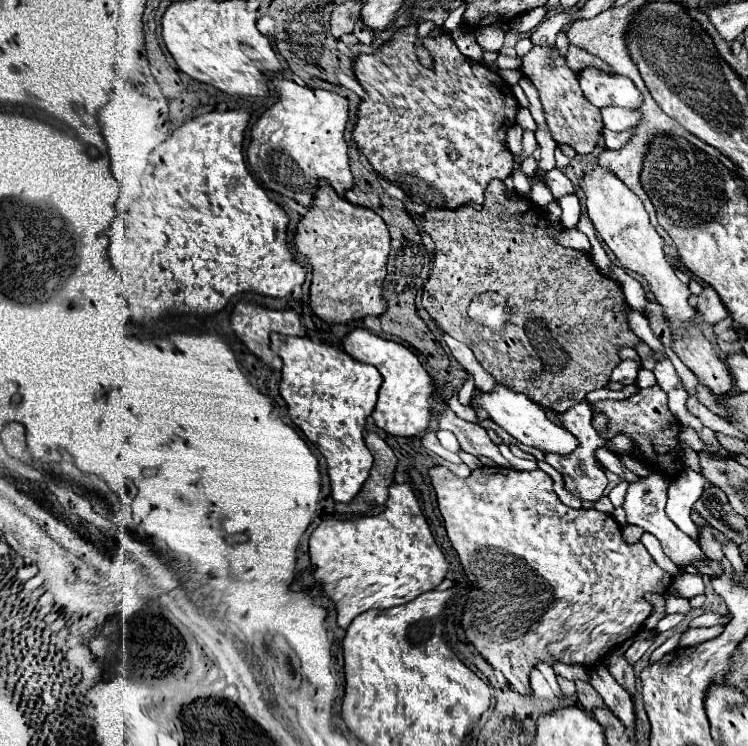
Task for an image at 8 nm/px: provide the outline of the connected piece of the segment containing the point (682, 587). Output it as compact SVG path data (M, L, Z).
M678 574L672 580L672 588L682 596L682 598L690 598L696 594L704 594L704 582L700 574Z

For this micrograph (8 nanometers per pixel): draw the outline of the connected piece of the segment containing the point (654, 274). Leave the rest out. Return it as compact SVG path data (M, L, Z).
M596 166L590 172L578 176L578 186L586 194L586 206L588 206L588 216L598 230L598 236L602 242L608 244L608 248L618 256L620 264L646 276L650 282L650 290L654 292L656 300L664 306L666 318L672 326L674 334L674 352L682 358L682 362L698 376L702 384L706 384L712 394L730 394L732 390L732 376L728 372L728 366L724 360L712 350L710 342L702 336L700 328L694 322L694 308L688 306L688 296L690 290L686 284L682 284L674 268L668 264L664 256L664 240L662 236L654 230L654 226L648 220L648 212L642 206L642 200L610 170L604 166Z

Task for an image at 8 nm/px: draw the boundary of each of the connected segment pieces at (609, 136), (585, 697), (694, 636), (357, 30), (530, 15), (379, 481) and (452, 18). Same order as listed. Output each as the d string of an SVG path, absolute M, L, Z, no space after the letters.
M608 128L602 130L602 138L604 138L604 146L606 148L620 148L624 146L624 142L628 142L632 136L632 130L626 130L626 132L612 132Z
M574 680L574 684L576 684L578 700L580 700L580 704L582 704L588 712L590 712L590 710L594 710L594 708L598 708L598 706L604 706L604 702L602 702L600 694L590 686L590 682Z
M714 626L714 628L688 628L680 636L680 648L690 648L696 644L702 644L706 640L712 640L724 632L724 626Z
M361 20L355 24L353 34L363 44L370 45L372 43L374 33Z
M544 8L530 10L530 12L526 12L526 14L522 16L522 20L516 22L516 26L512 26L512 28L520 30L520 32L532 32L532 30L544 20L544 16L546 16L546 10L544 10Z
M368 434L364 442L374 456L370 478L364 482L362 492L350 504L336 504L338 514L364 514L370 508L384 504L388 498L388 488L394 482L394 470L398 460L392 448L378 434Z
M458 6L448 18L446 18L446 22L444 22L444 28L448 30L448 32L452 32L452 30L456 30L458 26L460 26L460 22L462 22L462 14L464 14L464 6Z

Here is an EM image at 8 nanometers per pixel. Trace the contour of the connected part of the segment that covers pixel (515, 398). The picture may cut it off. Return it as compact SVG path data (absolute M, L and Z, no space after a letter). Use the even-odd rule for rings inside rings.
M496 384L492 392L478 392L472 402L474 408L482 408L490 414L490 418L502 426L510 436L514 436L516 440L520 440L526 446L538 448L542 452L554 452L554 454L570 454L572 450L576 450L578 440L564 428L556 426L554 422L550 422L544 414L544 410L534 404L532 400L528 400L528 396L514 392L512 388L508 388L506 384Z

